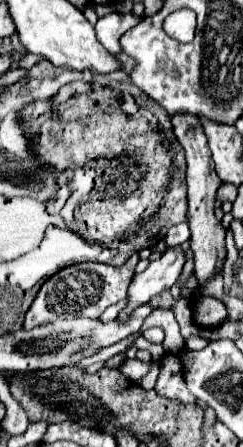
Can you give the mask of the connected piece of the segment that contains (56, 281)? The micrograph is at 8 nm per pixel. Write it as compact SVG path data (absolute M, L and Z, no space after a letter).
M132 254L118 268L108 266L108 264L98 264L98 262L78 262L78 264L70 264L66 268L62 268L60 272L56 272L42 284L36 300L32 302L32 306L26 312L24 328L30 330L44 322L58 320L58 318L64 318L70 314L84 314L90 318L98 318L108 306L126 298L128 284L134 276L134 268L136 268L138 260L140 260L138 254Z

